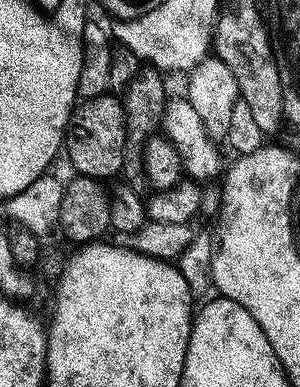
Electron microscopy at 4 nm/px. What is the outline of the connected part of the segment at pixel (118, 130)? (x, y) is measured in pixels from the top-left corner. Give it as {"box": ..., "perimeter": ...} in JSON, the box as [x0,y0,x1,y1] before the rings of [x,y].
{"box":[64,94,127,182],"perimeter":[[[106,94],[78,103],[69,119],[69,130],[65,137],[64,151],[69,152],[77,176],[86,176],[92,180],[110,182],[125,171],[127,154],[127,118],[124,103],[116,95]]]}

